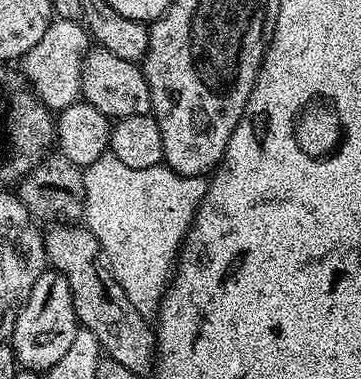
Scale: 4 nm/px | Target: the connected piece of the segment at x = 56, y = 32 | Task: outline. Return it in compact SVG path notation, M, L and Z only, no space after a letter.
M56 19L48 26L46 33L42 33L42 41L38 41L38 45L24 55L22 74L49 111L62 112L81 98L80 74L84 68L84 56L89 50L90 36L84 30L83 22Z

